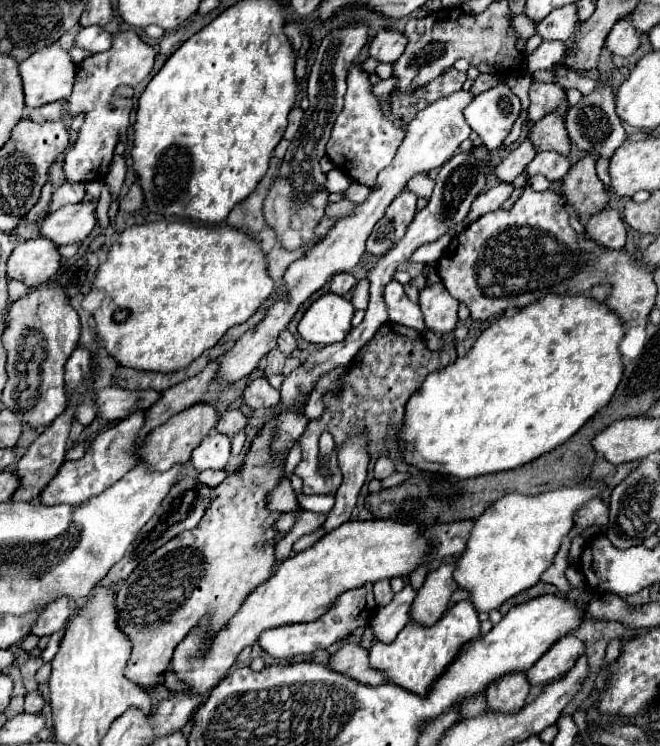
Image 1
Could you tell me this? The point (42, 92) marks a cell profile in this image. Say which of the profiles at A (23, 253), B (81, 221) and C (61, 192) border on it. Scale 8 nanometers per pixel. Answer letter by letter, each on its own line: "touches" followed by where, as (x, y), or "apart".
A: apart
B: apart
C: apart

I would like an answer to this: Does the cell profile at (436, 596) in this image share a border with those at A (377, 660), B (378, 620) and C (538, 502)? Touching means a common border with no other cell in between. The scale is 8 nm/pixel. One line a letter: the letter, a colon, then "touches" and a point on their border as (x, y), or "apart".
A: touches (432, 623)
B: touches (412, 604)
C: touches (453, 574)

